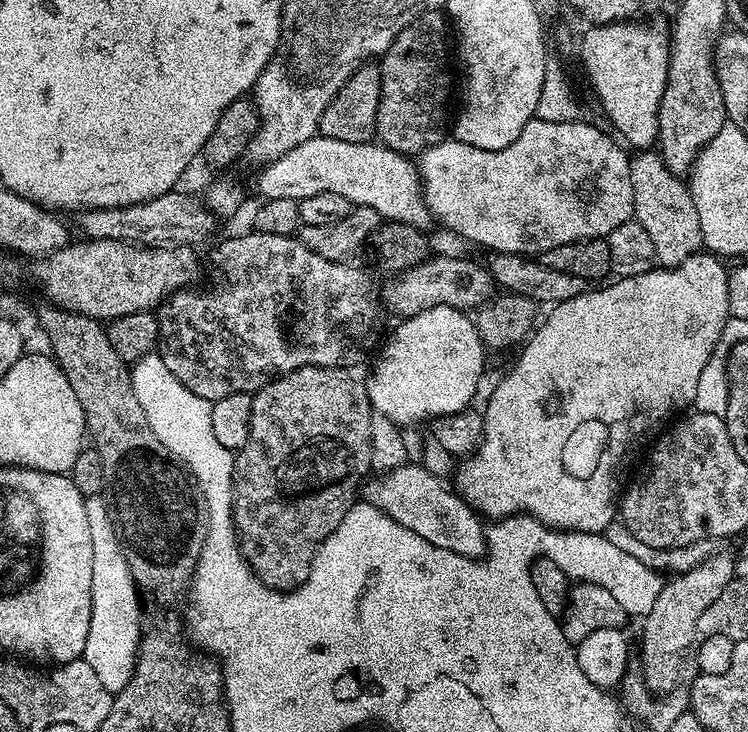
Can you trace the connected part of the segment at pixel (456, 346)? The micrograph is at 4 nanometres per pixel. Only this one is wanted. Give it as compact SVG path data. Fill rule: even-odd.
M439 304L418 314L401 319L392 332L392 337L379 349L380 361L372 368L372 377L367 377L368 397L373 409L383 419L393 424L407 426L419 420L431 421L438 416L449 416L465 411L476 396L476 387L484 376L486 349L476 329L475 319L467 311Z

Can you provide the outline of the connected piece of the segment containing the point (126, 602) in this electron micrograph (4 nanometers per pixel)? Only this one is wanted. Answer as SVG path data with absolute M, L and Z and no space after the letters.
M92 498L86 503L86 518L90 522L90 538L94 542L94 582L92 583L92 614L90 616L90 634L86 636L86 650L83 654L83 659L90 666L94 666L94 674L98 674L98 678L101 679L102 684L106 686L108 692L113 694L120 692L124 689L124 685L130 682L132 672L136 668L136 653L140 646L140 637L142 635L142 627L140 628L140 599L142 599L141 593L136 586L136 579L132 577L132 571L128 565L128 560L124 556L124 549L120 543L120 537L118 535L117 525L114 523L113 517L110 515L110 508L107 503L103 504L103 499Z

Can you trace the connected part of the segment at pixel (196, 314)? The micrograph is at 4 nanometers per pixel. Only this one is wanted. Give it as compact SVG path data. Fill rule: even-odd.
M248 230L248 233L246 233L245 236L232 236L229 238L229 240L222 241L221 244L213 250L212 260L214 263L217 264L218 267L224 268L224 281L222 281L221 284L217 286L217 288L196 288L200 286L189 286L186 288L182 288L179 292L173 292L172 295L169 296L168 299L165 300L158 309L158 317L160 321L160 338L158 351L160 357L162 358L162 362L166 362L166 370L170 370L170 374L174 374L174 378L178 382L182 382L186 385L187 388L189 388L190 390L194 390L194 392L202 398L206 398L207 400L215 402L217 400L221 400L222 398L226 398L226 394L238 394L239 392L250 392L255 394L255 392L258 391L262 385L268 384L270 381L276 379L277 376L285 376L287 372L293 372L294 370L298 370L302 366L326 366L327 368L346 368L352 370L355 369L355 364L360 364L363 362L364 355L366 355L372 347L374 347L373 349L377 347L376 338L380 332L379 312L382 312L381 305L378 301L378 292L376 288L374 290L371 278L368 277L362 269L352 268L356 266L353 266L351 263L339 264L338 262L330 262L326 258L322 258L322 254L314 254L314 250L310 250L310 246L306 246L296 236L266 234L265 232L258 232L255 230Z

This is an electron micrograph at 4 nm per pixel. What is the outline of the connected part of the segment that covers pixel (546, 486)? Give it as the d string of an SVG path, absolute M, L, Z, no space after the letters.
M701 250L688 256L686 262L682 262L676 268L656 266L652 271L637 276L616 278L611 281L613 284L605 283L603 286L593 287L589 291L578 294L578 298L570 298L566 302L555 305L549 311L552 313L545 320L543 317L537 323L530 339L519 349L521 352L516 365L497 382L488 405L482 408L484 433L480 443L477 444L476 451L472 455L463 457L459 461L460 469L456 472L454 488L460 493L460 497L475 508L481 517L491 518L493 521L501 520L505 516L527 513L551 528L570 532L603 533L606 529L604 527L612 519L615 521L618 516L616 483L620 480L620 467L623 466L624 460L630 459L635 454L636 448L643 446L644 436L655 437L673 417L695 405L698 380L706 367L706 362L710 360L717 340L720 339L722 328L730 317L728 289L730 272L728 268L724 269L724 264L725 261L720 256Z

